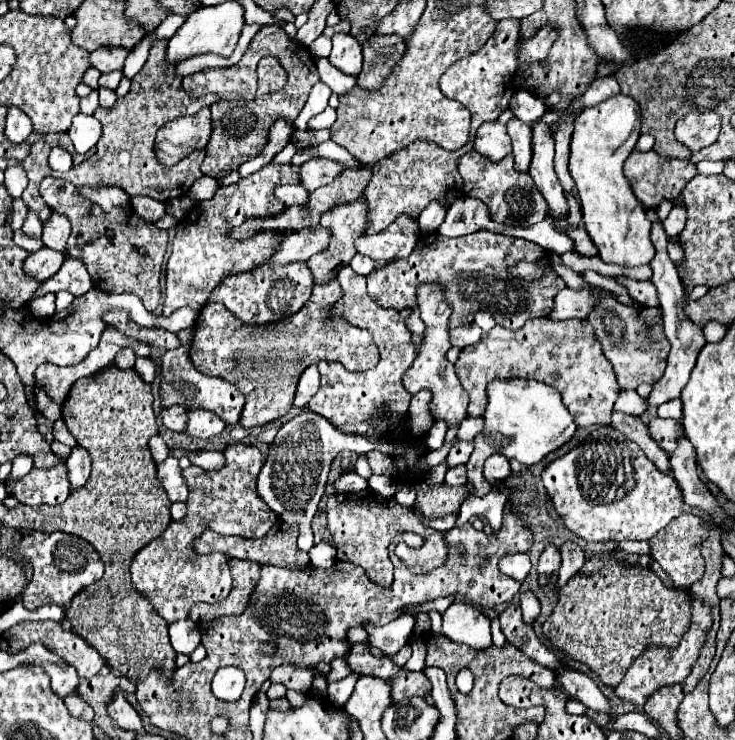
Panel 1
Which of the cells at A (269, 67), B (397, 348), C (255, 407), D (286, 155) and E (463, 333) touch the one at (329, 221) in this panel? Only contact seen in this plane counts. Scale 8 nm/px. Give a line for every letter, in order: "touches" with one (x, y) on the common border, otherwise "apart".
A: apart
B: touches (339, 269)
C: touches (325, 283)
D: apart
E: apart

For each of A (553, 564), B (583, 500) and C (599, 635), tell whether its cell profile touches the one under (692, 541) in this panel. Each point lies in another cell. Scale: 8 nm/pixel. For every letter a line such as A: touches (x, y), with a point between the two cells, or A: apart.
A: apart
B: touches (690, 513)
C: touches (681, 588)

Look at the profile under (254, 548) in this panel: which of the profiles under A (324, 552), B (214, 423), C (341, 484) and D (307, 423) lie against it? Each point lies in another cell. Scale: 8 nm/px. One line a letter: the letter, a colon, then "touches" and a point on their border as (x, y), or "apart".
A: touches (309, 558)
B: apart
C: apart
D: touches (298, 532)

